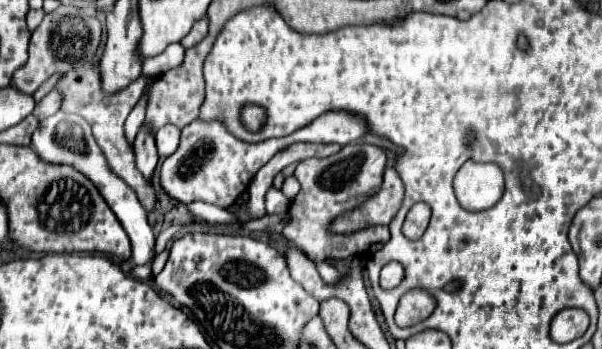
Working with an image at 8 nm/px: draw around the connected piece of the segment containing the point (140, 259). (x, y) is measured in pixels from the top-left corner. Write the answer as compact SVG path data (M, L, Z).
M58 112L58 114L42 120L38 130L32 136L32 148L38 152L38 156L44 162L70 164L94 182L94 186L100 190L100 194L104 196L104 200L108 202L108 206L112 208L112 212L116 214L116 218L120 220L124 230L128 232L130 242L132 242L132 260L134 260L136 266L150 264L156 258L156 250L154 250L156 238L154 238L154 232L148 224L146 210L138 202L136 192L130 186L126 186L118 176L114 176L110 172L110 168L106 164L106 158L100 152L94 136L92 136L92 128L88 128L88 122L82 116L72 116L72 114Z

